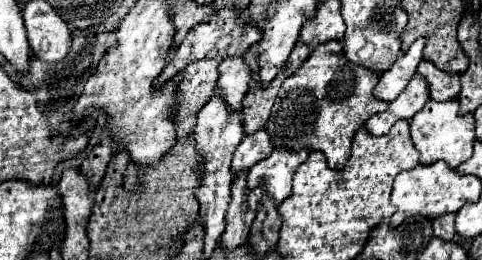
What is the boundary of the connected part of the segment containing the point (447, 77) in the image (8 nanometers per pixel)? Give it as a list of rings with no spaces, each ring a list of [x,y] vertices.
[[[422,59],[422,63],[418,65],[418,73],[428,79],[432,99],[446,101],[446,99],[458,97],[458,93],[460,93],[460,73],[442,71],[428,59]]]

